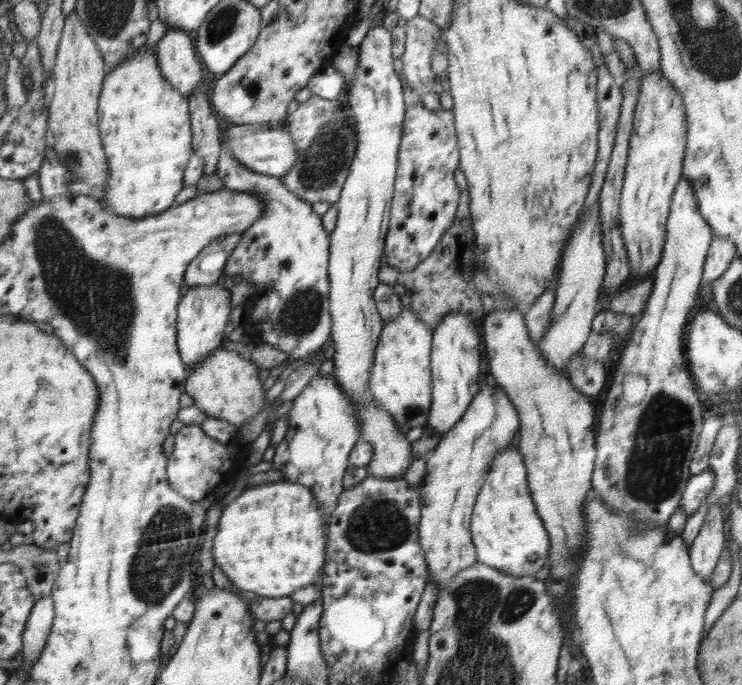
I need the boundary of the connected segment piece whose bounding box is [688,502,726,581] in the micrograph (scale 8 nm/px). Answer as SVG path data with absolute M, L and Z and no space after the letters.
M719 502L712 504L704 525L689 546L690 565L701 580L710 581L712 572L725 549L724 516Z

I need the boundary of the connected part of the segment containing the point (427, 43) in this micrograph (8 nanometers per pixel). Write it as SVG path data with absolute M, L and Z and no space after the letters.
M420 15L407 20L402 73L406 82L420 95L430 92L435 84L430 62L432 52L443 42L442 39L443 30L434 22Z

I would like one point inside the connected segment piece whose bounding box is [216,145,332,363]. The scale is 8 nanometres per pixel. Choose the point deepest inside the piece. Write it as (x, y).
(285, 253)

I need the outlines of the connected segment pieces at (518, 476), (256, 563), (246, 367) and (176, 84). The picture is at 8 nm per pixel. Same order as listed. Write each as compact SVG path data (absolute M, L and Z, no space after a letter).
M510 445L492 460L488 475L476 497L470 532L476 547L476 560L520 577L536 575L547 564L550 537L530 496L527 467L518 448Z
M286 480L250 487L226 505L213 538L212 554L224 574L242 590L278 598L312 585L326 562L327 522L306 486Z
M218 347L198 367L187 375L185 393L194 399L194 403L213 418L227 420L236 430L248 423L270 402L266 400L266 390L262 388L259 375L260 368L251 360L245 360L237 351Z
M168 29L155 45L162 76L185 98L204 80L194 40L186 31Z

